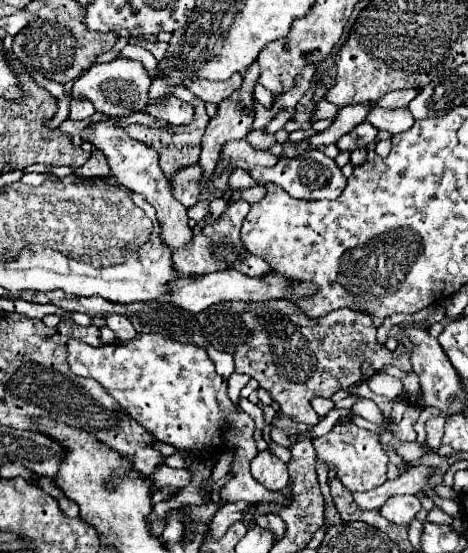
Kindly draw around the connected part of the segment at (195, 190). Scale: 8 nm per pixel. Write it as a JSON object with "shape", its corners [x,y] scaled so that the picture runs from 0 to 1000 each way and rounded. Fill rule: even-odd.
{"shape":[[[415,298],[393,309],[380,309],[372,316],[372,327],[376,327],[376,335],[368,335],[368,345],[372,345],[376,360],[393,374],[410,374],[427,353],[427,302]]]}

